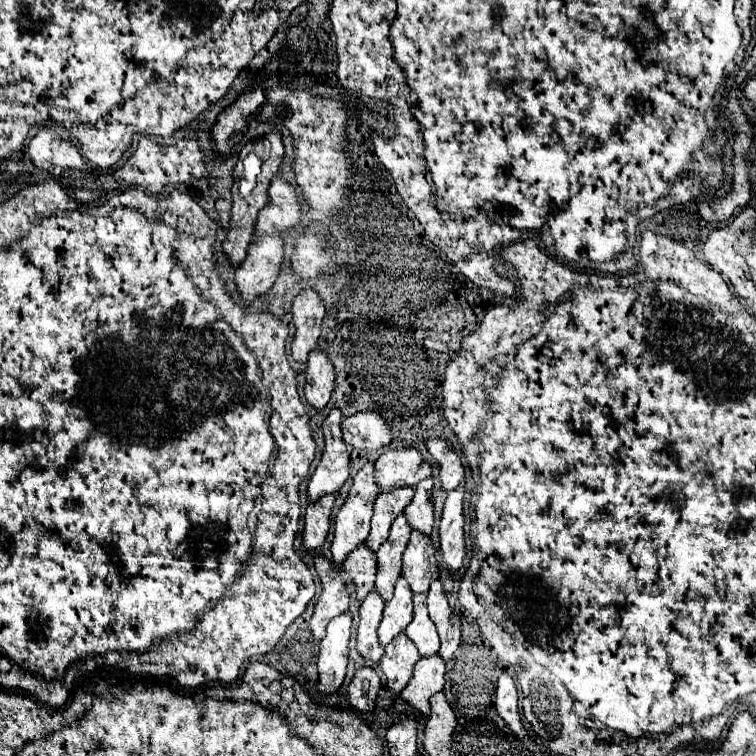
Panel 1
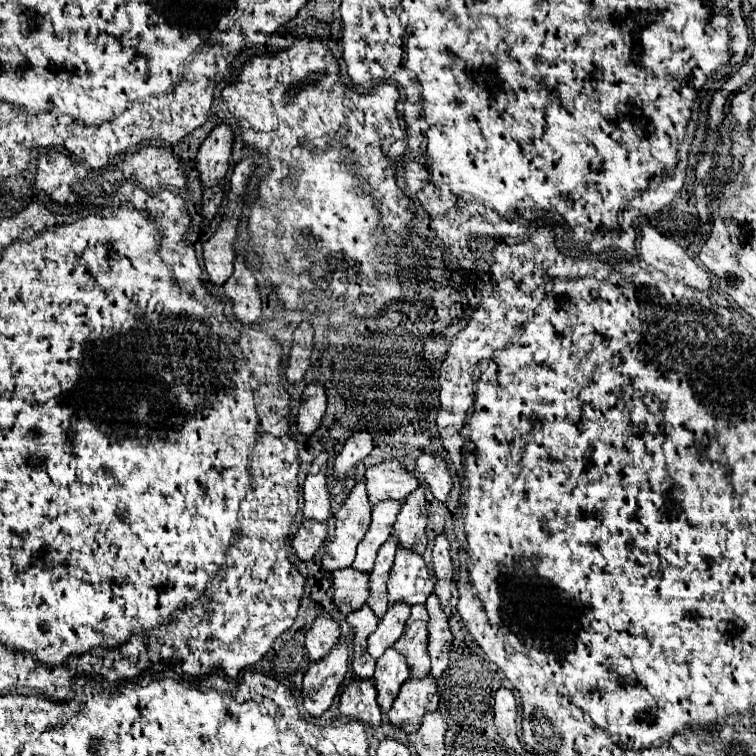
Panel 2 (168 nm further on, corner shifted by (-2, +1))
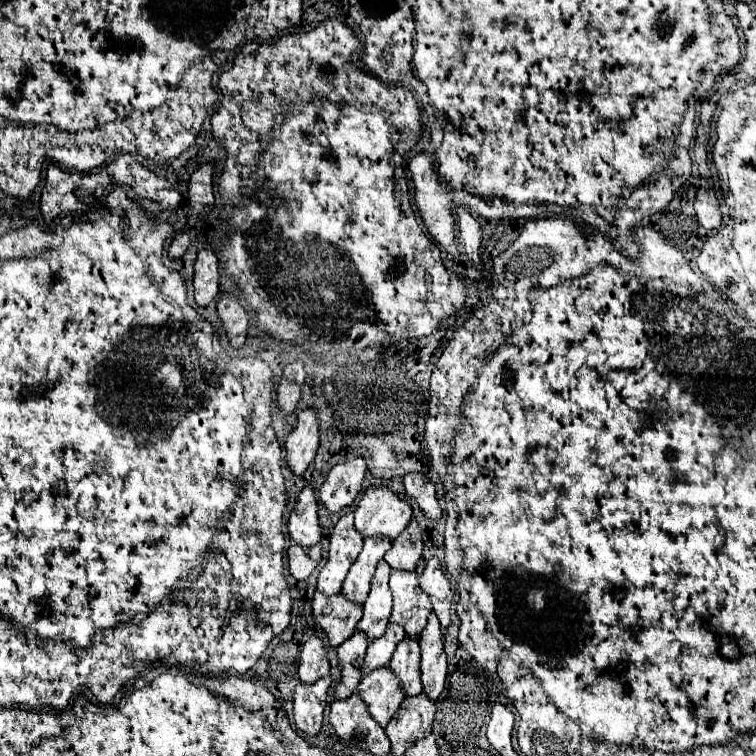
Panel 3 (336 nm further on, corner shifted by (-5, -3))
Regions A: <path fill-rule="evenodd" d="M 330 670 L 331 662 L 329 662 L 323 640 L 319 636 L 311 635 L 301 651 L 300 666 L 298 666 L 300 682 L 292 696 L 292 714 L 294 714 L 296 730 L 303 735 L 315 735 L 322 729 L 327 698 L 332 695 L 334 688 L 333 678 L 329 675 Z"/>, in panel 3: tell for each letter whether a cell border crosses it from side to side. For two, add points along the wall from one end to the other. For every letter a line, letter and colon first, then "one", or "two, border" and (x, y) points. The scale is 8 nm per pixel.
A: two, border (328, 675), (324, 675), (310, 683), (300, 681)

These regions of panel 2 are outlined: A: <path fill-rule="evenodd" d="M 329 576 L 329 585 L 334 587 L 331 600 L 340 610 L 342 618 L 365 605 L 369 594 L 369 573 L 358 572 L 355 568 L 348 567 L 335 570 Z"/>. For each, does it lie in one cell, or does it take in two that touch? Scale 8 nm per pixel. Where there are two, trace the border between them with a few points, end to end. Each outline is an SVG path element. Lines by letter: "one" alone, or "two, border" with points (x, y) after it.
A: one

